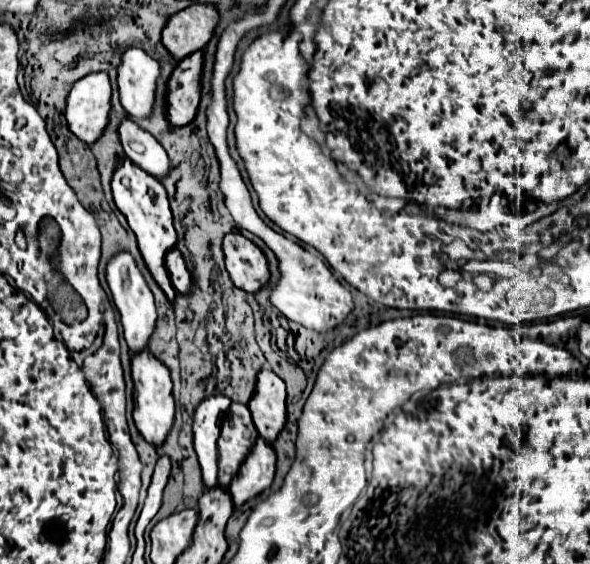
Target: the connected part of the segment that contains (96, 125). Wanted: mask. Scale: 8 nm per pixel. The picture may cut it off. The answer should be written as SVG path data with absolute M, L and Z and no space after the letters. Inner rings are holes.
M106 72L80 78L66 98L66 122L74 136L86 144L100 138L110 114L110 80Z

